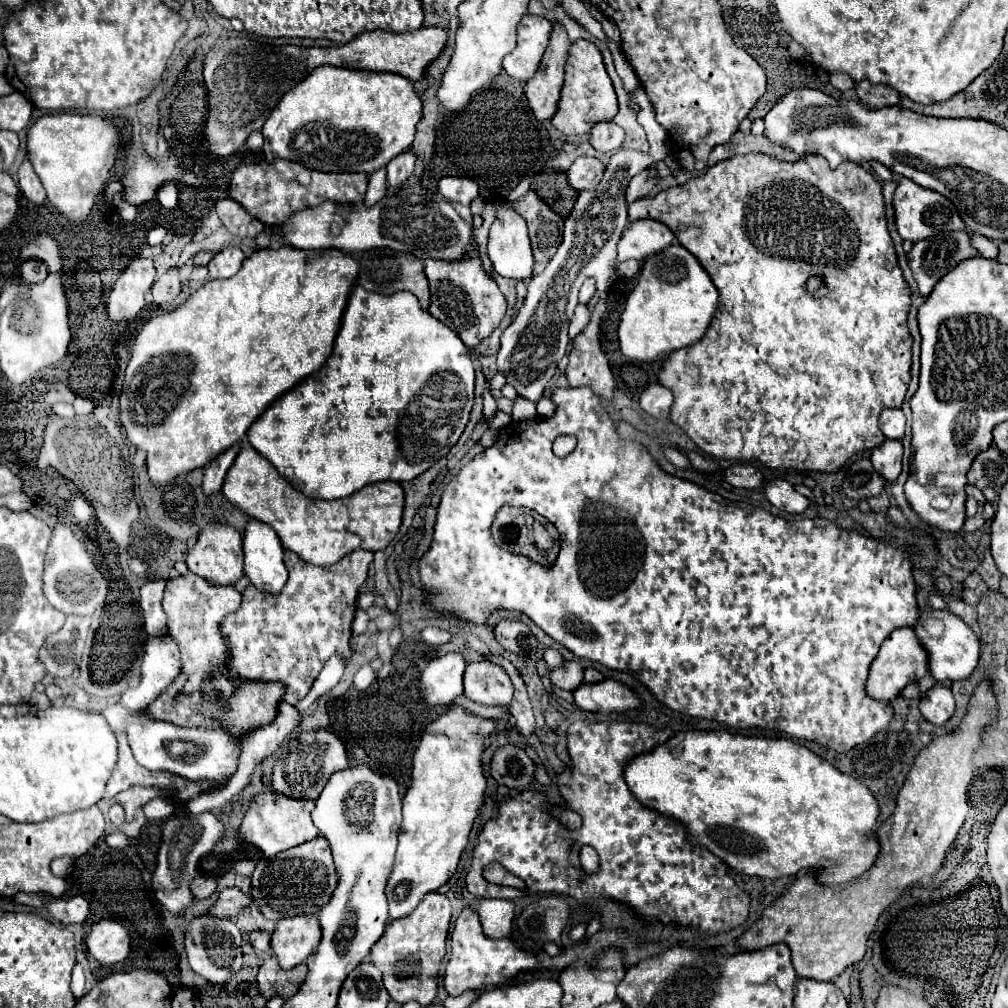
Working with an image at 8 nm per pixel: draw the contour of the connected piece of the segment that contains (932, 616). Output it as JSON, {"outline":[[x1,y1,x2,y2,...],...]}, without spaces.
{"outline":[[923,610,921,618,913,626,913,632,917,634,917,640,921,642,921,646,927,650,929,672,937,682,949,684,949,682,963,680,977,666,979,638,959,616,955,616,947,610]]}

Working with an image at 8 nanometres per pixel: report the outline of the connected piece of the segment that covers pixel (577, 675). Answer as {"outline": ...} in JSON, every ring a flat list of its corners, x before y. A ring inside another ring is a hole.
{"outline":[[563,662,563,666,551,670,551,682,563,690,577,690,583,684,583,666,579,662]]}

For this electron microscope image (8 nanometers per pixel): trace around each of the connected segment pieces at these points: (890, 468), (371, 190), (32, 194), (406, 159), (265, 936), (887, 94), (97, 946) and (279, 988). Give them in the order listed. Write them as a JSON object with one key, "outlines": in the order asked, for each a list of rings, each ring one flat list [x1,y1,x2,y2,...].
{"outlines":[[[885,440,871,452,871,464,875,472,889,484,893,484,901,474,901,460,903,460,903,444,897,440]],[[379,168,377,172,373,172,369,176,369,186,367,186,367,194,365,194,365,206,373,206,377,204,383,196,385,196,385,168]],[[25,154,23,164,19,168,19,188,21,188,21,192,25,194,27,200,31,200,35,204,43,204,43,200,45,200,45,188,43,188,39,176,33,172,33,166,31,166,27,154]],[[411,150,395,156,387,164,387,188,393,190,403,182,407,182,407,178,413,174,413,166,415,166,415,154]],[[255,932,251,938,251,944,257,952,269,952,271,950,271,934,269,932]],[[861,80,857,86,857,96,863,104,869,108,885,108,885,106,895,106,899,104,899,92,885,86,885,84,871,84,867,80]],[[99,920,87,936,89,954,103,966,113,966,129,956,129,932,115,920]],[[271,956,267,958,257,972,257,988,265,998,273,998,273,996,281,996,281,998,289,998,293,996,293,992,297,992,297,988,303,984,305,980,305,972,307,972,307,964,299,964,293,970,283,970,277,964,277,958]]]}

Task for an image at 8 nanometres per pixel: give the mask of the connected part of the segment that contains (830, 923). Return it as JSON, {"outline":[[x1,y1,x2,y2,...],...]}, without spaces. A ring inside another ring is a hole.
{"outline":[[989,678,981,680,975,692,971,694,971,700,967,704,967,712,959,724,957,730,943,734,935,738,931,744,927,744,915,758,915,764,911,766,911,772,907,774,899,794,897,794,897,806,895,812,885,820,877,830,875,838,881,846,875,864,857,876,855,880,849,880,845,884,837,886,825,886,817,880,815,870,807,870,805,876,801,876,783,896,779,896,771,906,763,910,763,916,739,938,741,950,759,950,767,948,777,942,785,942,793,952,793,966,799,978,813,978,813,980,833,980,837,974,841,974,847,966,863,960,867,952,867,934,875,928,879,916,883,910,895,902,905,888,917,884,923,876,933,876,941,868,947,850,957,838,959,828,963,826,965,818,971,806,967,804,967,786,973,778,973,754,983,744,983,732,989,724,997,722,999,718,999,704,997,694,993,692,993,682]]}

